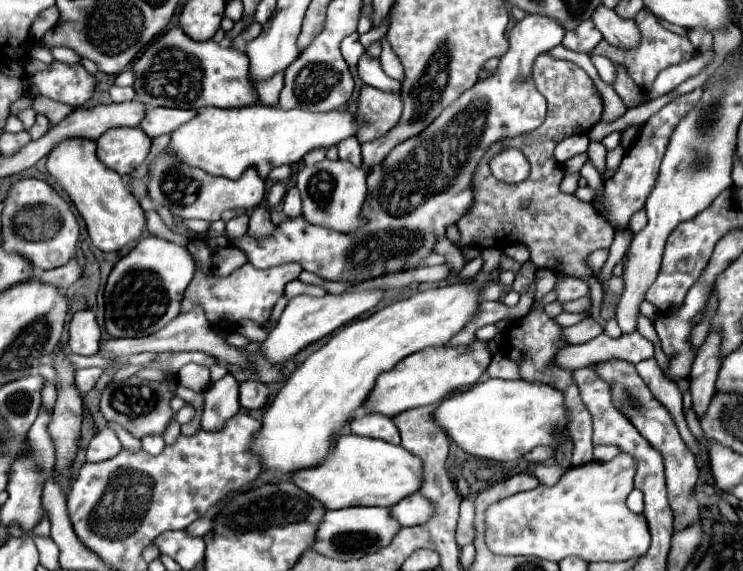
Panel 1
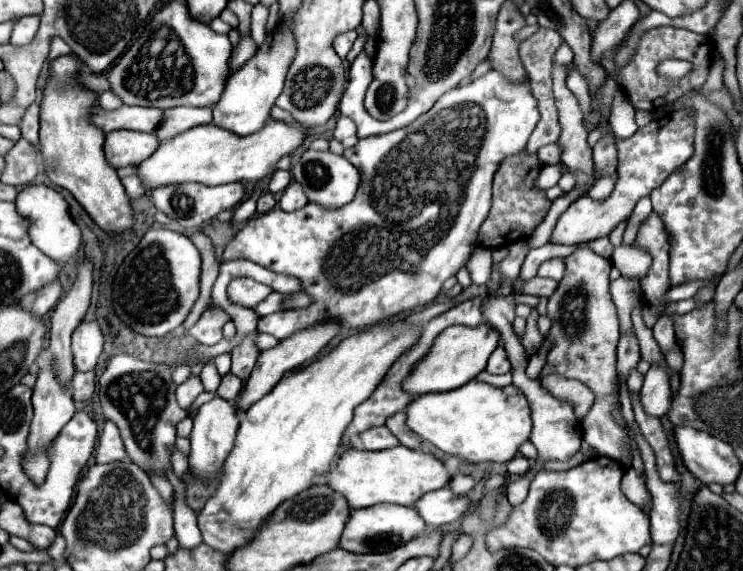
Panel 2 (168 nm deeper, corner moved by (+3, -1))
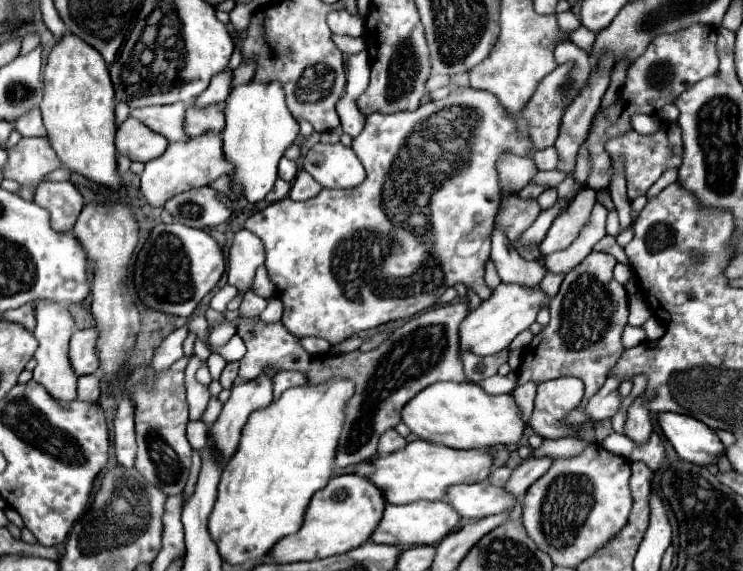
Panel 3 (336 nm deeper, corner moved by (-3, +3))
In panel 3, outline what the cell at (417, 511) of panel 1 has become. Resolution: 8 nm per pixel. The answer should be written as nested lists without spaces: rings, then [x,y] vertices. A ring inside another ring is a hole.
[[[490,482],[452,486],[444,500],[450,502],[456,512],[468,520],[480,520],[504,510],[512,510],[518,502],[514,496],[510,496],[510,492],[492,486]]]

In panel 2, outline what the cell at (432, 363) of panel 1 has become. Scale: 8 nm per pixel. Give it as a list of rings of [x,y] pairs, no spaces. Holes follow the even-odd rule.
[[[456,324],[446,328],[444,332],[440,332],[440,336],[436,336],[430,352],[416,362],[416,368],[412,368],[410,376],[404,378],[404,390],[412,398],[416,398],[428,392],[448,392],[468,384],[482,370],[486,370],[486,362],[490,354],[496,350],[498,338],[500,334],[488,324],[480,324],[476,328],[466,328]]]

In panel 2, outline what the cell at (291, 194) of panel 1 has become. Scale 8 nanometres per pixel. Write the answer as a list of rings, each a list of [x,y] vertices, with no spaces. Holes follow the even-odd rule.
[[[290,182],[288,188],[284,190],[282,198],[280,198],[280,208],[286,210],[286,212],[292,212],[292,210],[298,210],[298,208],[304,208],[306,204],[308,204],[308,200],[306,200],[300,184]]]

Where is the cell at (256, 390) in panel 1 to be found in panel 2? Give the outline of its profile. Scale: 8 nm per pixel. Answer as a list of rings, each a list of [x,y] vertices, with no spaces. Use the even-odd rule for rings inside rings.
[[[234,374],[222,376],[222,384],[220,384],[220,388],[216,390],[216,394],[218,394],[220,398],[224,398],[224,400],[228,400],[228,402],[234,402],[234,400],[240,396],[240,392],[242,392],[242,380],[240,380],[238,376],[234,376]]]

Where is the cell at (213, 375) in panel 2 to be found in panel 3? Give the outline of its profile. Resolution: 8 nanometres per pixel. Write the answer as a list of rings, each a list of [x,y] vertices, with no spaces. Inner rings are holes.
[[[212,354],[212,356],[206,360],[206,366],[208,366],[210,374],[212,374],[212,380],[218,380],[222,368],[226,366],[226,360],[224,360],[220,354]]]

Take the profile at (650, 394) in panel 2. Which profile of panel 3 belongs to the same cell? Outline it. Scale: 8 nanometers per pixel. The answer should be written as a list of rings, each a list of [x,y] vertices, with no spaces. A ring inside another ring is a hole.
[[[636,398],[632,406],[628,408],[628,418],[624,424],[624,434],[634,440],[636,444],[646,444],[646,440],[652,434],[652,424],[650,424],[650,412],[644,408],[642,400]]]

